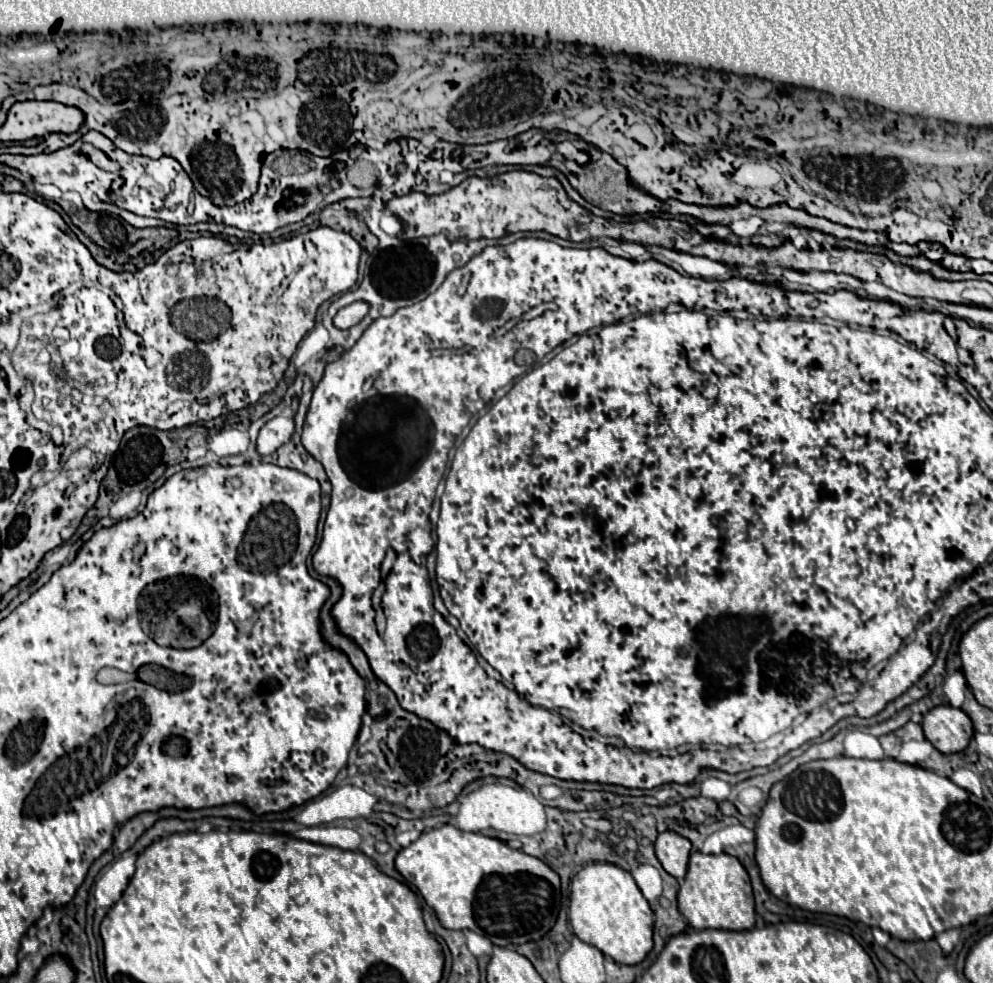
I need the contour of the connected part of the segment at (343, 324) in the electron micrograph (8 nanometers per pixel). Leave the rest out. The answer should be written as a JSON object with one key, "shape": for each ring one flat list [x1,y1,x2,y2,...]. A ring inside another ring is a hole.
{"shape":[[353,302,353,304,341,308,341,310,335,314,333,324,335,324,335,328,339,328,339,330,347,330,347,328,355,326,361,318,365,318,367,312,369,312,369,306,367,306,365,302]]}

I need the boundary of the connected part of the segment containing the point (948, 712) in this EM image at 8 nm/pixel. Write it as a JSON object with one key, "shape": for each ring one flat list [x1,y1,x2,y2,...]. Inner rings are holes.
{"shape":[[941,704,925,712,921,728,925,738,943,754,965,750,975,732,971,718,967,718,963,710,949,704]]}

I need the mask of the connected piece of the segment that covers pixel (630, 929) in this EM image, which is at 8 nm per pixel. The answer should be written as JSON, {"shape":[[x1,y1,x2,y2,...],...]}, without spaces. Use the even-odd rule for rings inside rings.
{"shape":[[589,862,571,880,569,924,573,934,591,942,619,964,639,964,653,948,653,910,631,874,609,862]]}

